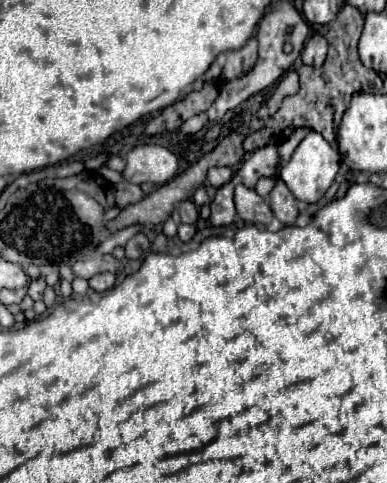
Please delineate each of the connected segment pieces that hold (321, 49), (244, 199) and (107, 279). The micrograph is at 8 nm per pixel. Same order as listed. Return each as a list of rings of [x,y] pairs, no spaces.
[[[313,34],[313,38],[305,44],[305,50],[303,50],[303,64],[307,66],[323,66],[325,58],[327,58],[327,40],[319,34]]]
[[[243,184],[237,186],[235,206],[237,206],[237,214],[245,222],[251,222],[251,224],[263,224],[263,226],[267,226],[271,222],[271,218],[273,218],[271,208],[263,202],[263,198],[255,190],[245,188]]]
[[[111,272],[97,274],[97,276],[93,276],[93,278],[89,280],[89,286],[91,286],[93,290],[97,290],[97,292],[107,292],[109,288],[115,286],[115,274],[111,274]]]

